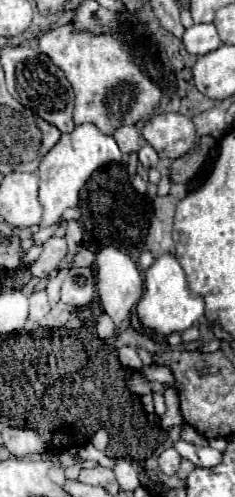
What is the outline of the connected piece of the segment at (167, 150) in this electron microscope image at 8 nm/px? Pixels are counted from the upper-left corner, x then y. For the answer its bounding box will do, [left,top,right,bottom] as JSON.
[142,113,196,159]

